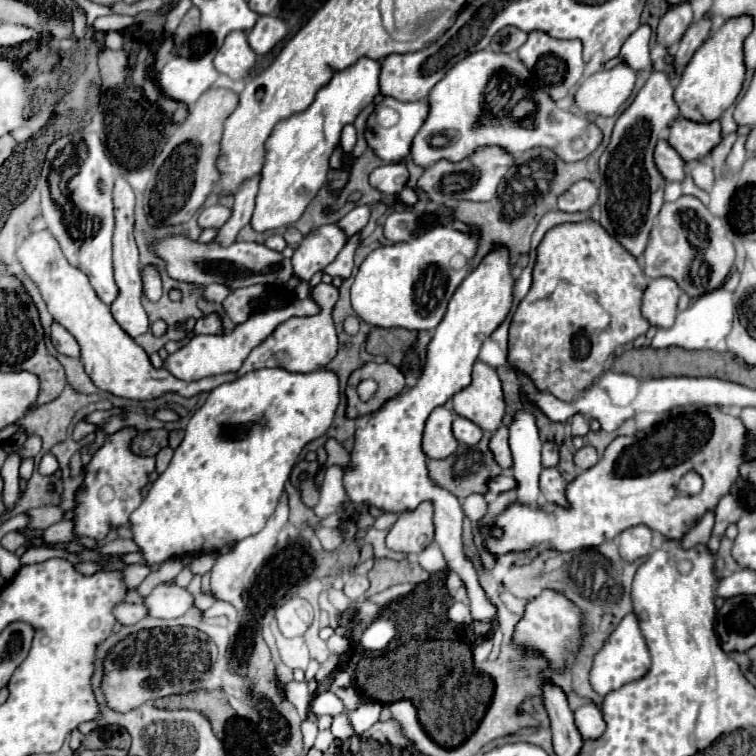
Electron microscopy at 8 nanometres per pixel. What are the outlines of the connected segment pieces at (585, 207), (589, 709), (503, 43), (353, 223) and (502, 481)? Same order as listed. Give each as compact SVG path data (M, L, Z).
M577 181L559 197L559 209L567 213L589 211L597 203L597 187L591 181Z
M587 703L575 711L575 725L583 739L597 739L605 731L605 721L601 709Z
M503 27L493 39L491 39L491 49L501 51L501 53L515 53L527 39L527 33L517 29L517 27Z
M359 205L353 211L349 211L337 225L345 229L347 237L351 237L359 229L363 229L367 225L367 221L369 221L369 207L367 205Z
M499 475L499 477L493 477L489 479L489 493L503 493L503 491L509 491L509 489L515 489L515 479L513 477L505 477L505 475Z

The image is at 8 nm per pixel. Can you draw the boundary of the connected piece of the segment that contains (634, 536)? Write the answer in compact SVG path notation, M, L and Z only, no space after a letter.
M635 525L625 529L619 535L621 543L619 543L619 553L623 559L627 561L635 561L639 557L647 557L651 551L651 539L653 539L653 531L645 525Z

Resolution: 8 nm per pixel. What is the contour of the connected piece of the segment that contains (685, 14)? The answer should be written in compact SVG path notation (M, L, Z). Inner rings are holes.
M689 3L671 7L657 27L657 43L665 49L673 47L681 41L681 35L685 35L685 27L689 27L689 23L693 23L693 11Z

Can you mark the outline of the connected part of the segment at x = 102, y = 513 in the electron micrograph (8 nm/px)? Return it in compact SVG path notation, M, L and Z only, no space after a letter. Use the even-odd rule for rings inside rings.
M123 427L121 431L107 437L107 441L95 451L91 461L85 465L85 481L75 493L75 527L77 537L103 539L109 529L129 527L129 515L141 505L141 489L149 483L149 475L155 471L155 457L133 455L131 439L137 437L135 427ZM105 491L111 491L111 499L105 501Z

